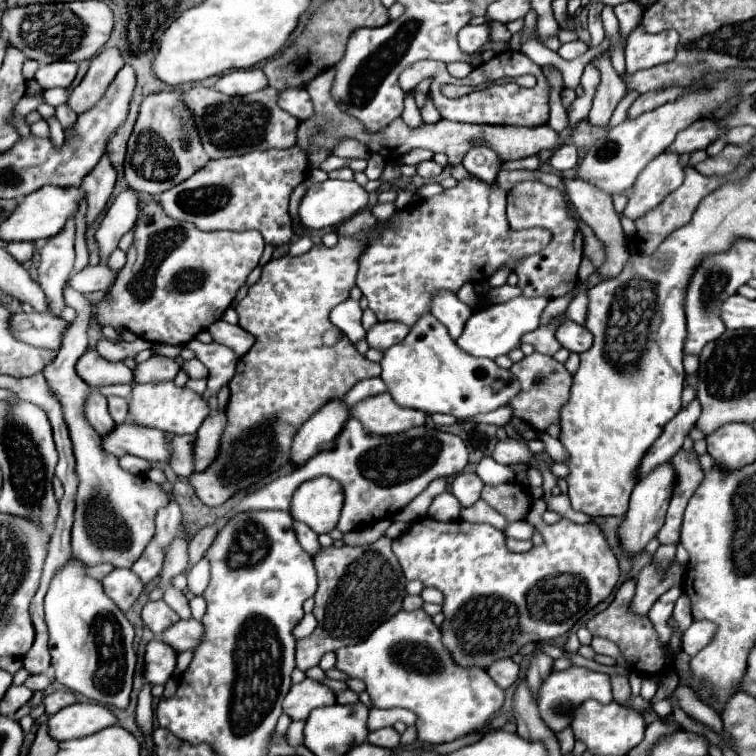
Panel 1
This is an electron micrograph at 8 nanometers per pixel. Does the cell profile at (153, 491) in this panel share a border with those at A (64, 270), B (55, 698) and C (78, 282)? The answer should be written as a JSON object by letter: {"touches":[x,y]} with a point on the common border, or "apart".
{"A":{"touches":[62,294]},"B":"apart","C":{"touches":[74,288]}}

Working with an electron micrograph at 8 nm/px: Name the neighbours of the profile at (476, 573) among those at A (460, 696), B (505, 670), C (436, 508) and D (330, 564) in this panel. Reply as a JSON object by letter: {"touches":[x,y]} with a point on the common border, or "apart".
{"A":{"touches":[453,655]},"B":{"touches":[498,659]},"C":{"touches":[442,520]},"D":{"touches":[398,562]}}

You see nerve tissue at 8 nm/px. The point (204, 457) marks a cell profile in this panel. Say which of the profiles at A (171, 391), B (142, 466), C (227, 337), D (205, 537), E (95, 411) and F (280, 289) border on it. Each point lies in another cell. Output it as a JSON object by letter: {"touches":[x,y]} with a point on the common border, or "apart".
{"A":{"touches":[202,423]},"B":"apart","C":"apart","D":"apart","E":"apart","F":{"touches":[220,443]}}

